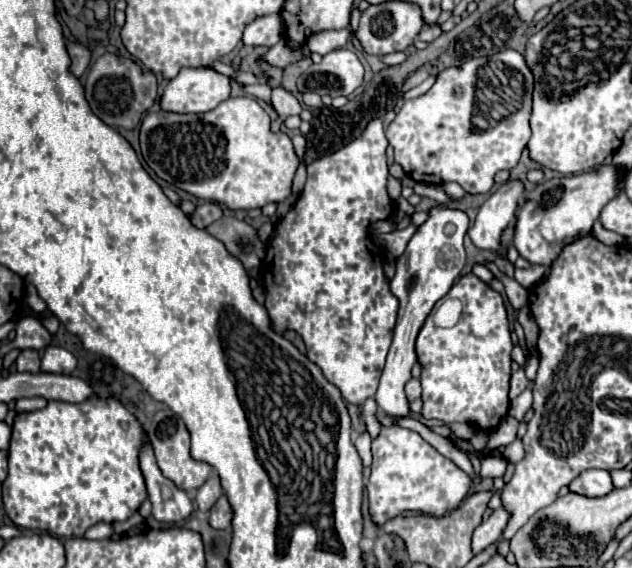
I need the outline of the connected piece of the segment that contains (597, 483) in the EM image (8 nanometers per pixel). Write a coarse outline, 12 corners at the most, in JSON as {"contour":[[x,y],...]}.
{"contour":[[604,469],[584,471],[570,491],[602,497],[614,489]]}

